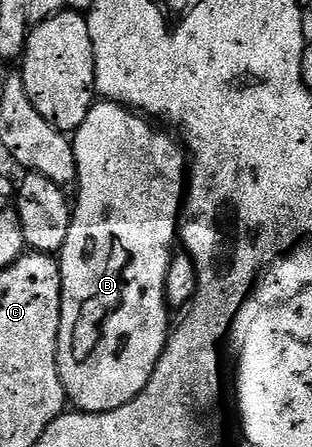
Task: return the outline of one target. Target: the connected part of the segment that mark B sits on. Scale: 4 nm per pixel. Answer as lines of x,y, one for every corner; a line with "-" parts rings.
101,99
93,104
87,119
83,119
83,123
71,137
77,160
75,189
78,193
77,201
75,197
75,204
71,209
73,222
67,231
67,239
59,254
61,262
61,322
59,323
59,339
57,340
57,366
68,404
74,410
83,413
106,413
131,403
131,399
135,399
135,395
139,395
139,391
143,391
143,387
147,387
147,383
163,355
165,345
169,342
171,310
165,301
165,284
167,283
167,267
171,267
171,259
179,241
181,210
185,203
187,188
187,149
172,132
169,134
164,133
161,129
153,129
153,125
152,120
146,119
142,114
130,109
128,105
121,105
118,101

